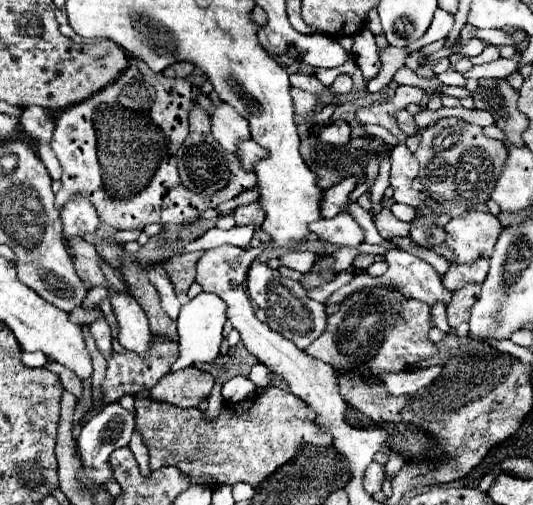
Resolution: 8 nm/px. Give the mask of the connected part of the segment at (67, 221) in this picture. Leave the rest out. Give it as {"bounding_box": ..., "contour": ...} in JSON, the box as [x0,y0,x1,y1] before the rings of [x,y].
{"bounding_box":[60,195,100,237],"contour":[[[74,195],[62,207],[60,219],[62,219],[62,225],[64,225],[64,235],[66,237],[72,237],[72,235],[82,237],[88,231],[96,231],[98,223],[100,223],[98,215],[96,215],[96,209],[82,195]]]}

